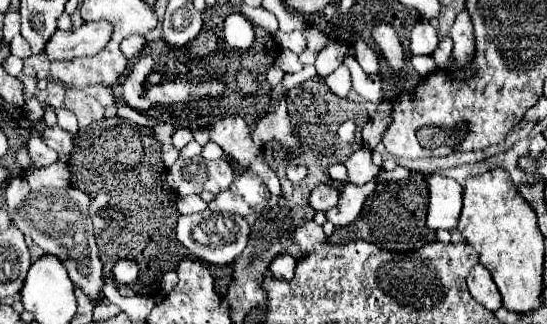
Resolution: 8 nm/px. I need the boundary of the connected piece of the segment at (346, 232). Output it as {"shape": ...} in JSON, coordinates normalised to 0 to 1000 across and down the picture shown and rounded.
{"shape":[[[751,531],[744,556],[733,562],[693,562],[686,574],[689,586],[678,593],[671,611],[656,673],[634,698],[623,704],[627,741],[671,741],[693,765],[715,772],[715,778],[748,778],[766,772],[781,747],[799,741],[788,704],[777,691],[781,660],[781,556],[773,531]]]}

